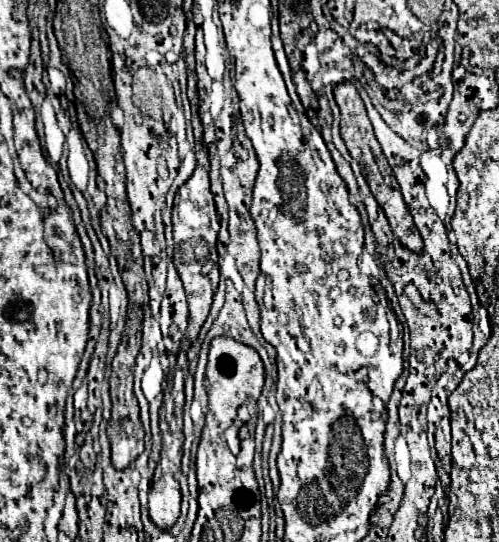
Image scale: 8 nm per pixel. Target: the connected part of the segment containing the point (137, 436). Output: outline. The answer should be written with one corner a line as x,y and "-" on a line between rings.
108,425
108,437
116,469
128,467
144,449
144,429
140,425

